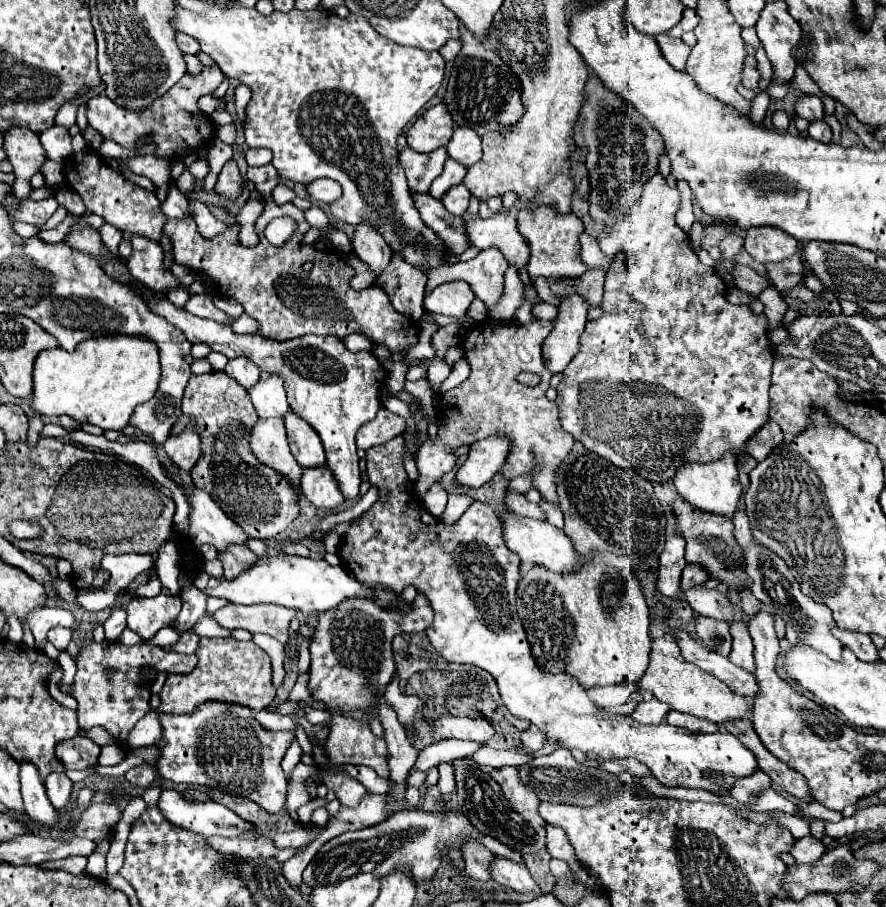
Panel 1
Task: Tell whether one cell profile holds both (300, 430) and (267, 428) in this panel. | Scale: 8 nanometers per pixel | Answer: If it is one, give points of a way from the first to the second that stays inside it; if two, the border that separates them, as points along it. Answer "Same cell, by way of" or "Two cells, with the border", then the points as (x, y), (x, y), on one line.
Two cells, with the border (284, 420), (290, 451), (292, 452), (294, 459), (296, 459), (297, 464), (300, 465), (300, 467), (303, 469)

